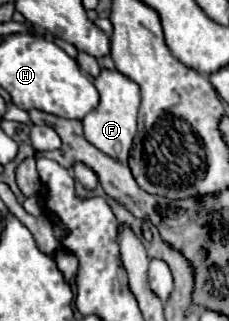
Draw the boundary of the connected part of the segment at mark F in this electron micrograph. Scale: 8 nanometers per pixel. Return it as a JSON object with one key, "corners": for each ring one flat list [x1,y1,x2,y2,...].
{"corners":[[101,68,99,76,89,76,93,86,99,92,99,104,83,118,83,128,87,140,97,146,101,152,117,158,119,162,127,162,133,138,137,134,137,110,141,104,141,94,137,82,121,74,119,70]]}

